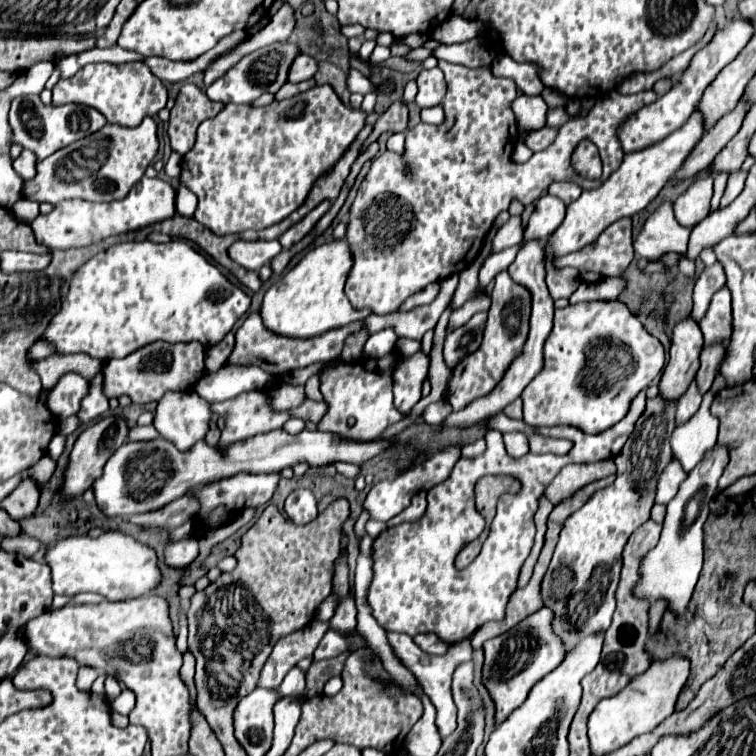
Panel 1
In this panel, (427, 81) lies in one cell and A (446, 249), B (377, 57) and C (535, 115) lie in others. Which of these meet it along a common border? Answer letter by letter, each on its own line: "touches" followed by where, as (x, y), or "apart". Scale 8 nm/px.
A: touches (445, 82)
B: apart
C: apart

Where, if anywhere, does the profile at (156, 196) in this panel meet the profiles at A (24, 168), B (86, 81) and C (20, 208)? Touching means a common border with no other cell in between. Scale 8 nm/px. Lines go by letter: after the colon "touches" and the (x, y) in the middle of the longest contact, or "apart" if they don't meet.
A: apart
B: apart
C: touches (34, 218)

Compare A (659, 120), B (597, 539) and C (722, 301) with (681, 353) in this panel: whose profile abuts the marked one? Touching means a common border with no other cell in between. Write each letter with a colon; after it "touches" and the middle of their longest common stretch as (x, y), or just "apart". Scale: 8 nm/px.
A: apart
B: touches (667, 400)
C: touches (701, 334)

